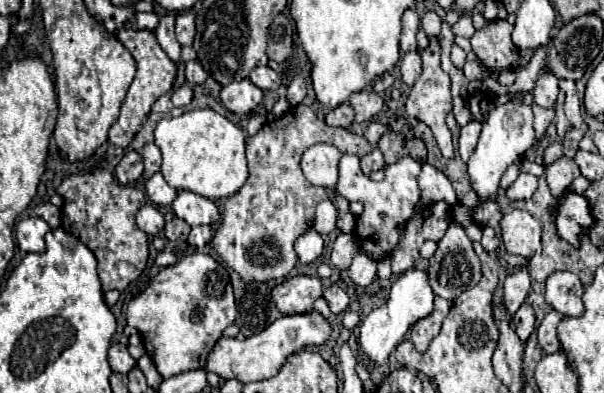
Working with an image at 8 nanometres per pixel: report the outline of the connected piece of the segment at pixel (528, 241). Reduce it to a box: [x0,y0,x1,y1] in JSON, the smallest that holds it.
[501,210,541,258]

